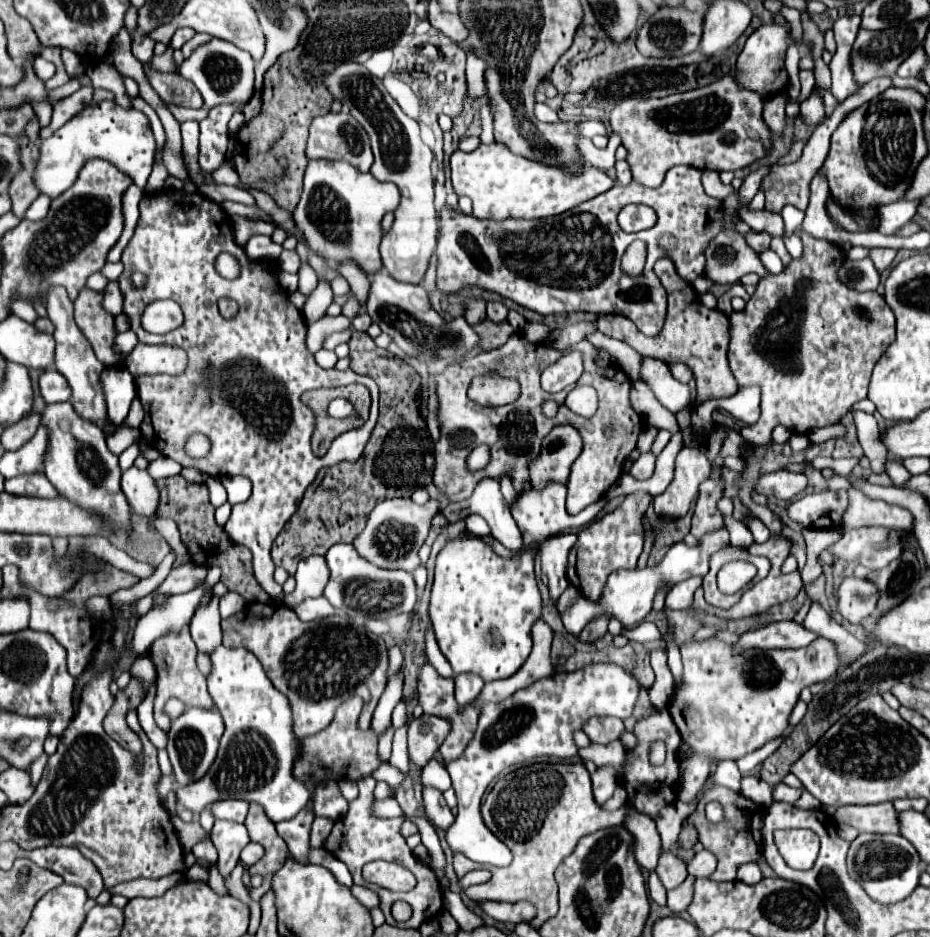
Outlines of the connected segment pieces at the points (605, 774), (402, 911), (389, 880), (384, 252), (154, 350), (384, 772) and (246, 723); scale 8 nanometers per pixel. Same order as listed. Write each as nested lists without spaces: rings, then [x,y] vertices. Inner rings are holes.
[[[599,766],[597,772],[591,776],[591,782],[593,782],[593,798],[601,806],[613,796],[613,790],[619,784],[619,776],[613,766]]]
[[[396,901],[392,908],[391,913],[395,920],[407,920],[411,916],[411,906],[404,901]]]
[[[369,862],[363,866],[365,882],[381,884],[393,892],[407,892],[416,885],[414,875],[405,867],[393,862]]]
[[[345,62],[339,64],[333,72],[315,76],[305,72],[307,82],[327,84],[329,92],[343,106],[349,106],[351,116],[365,128],[371,140],[375,162],[371,174],[377,180],[393,182],[401,192],[401,202],[395,210],[395,222],[391,230],[381,240],[381,258],[385,270],[399,282],[419,284],[427,272],[431,254],[437,246],[437,216],[433,204],[433,174],[431,174],[431,148],[421,140],[417,120],[409,118],[399,104],[385,90],[381,78],[367,72],[363,64]]]
[[[137,344],[133,352],[127,356],[125,366],[127,370],[137,378],[143,374],[181,374],[185,370],[187,356],[181,348],[175,346],[149,346],[149,344]]]
[[[383,764],[383,766],[379,767],[379,770],[373,772],[373,778],[375,778],[375,780],[385,780],[385,782],[389,782],[393,788],[397,788],[397,786],[405,780],[405,774],[403,774],[401,770],[393,768],[391,764]]]
[[[219,646],[211,654],[213,670],[207,678],[209,694],[223,716],[225,734],[209,772],[197,782],[177,790],[179,804],[199,814],[207,804],[223,798],[259,802],[273,822],[289,820],[307,806],[309,790],[291,776],[295,758],[293,716],[289,700],[267,680],[261,662],[245,648]]]

